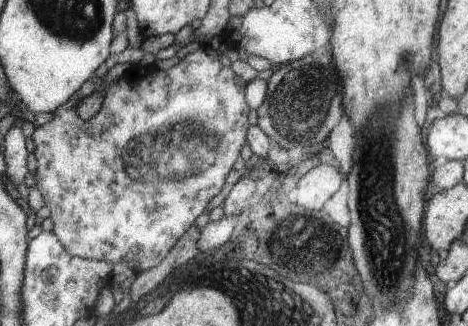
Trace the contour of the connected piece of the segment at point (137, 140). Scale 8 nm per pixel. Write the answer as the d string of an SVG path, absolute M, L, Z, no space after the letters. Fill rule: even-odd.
M201 46L197 52L185 56L175 68L171 70L159 70L155 64L149 66L141 66L141 64L133 64L129 66L129 70L113 84L105 86L105 76L103 78L93 78L89 80L77 94L75 98L65 104L63 108L59 108L51 122L45 126L35 128L35 134L31 136L35 142L35 158L37 158L37 190L41 192L45 206L51 210L51 220L55 224L53 232L55 236L59 236L59 240L63 242L63 246L67 248L67 252L71 252L71 256L77 258L85 258L85 260L99 260L99 262L125 262L129 268L133 268L135 272L147 272L157 268L159 264L163 264L163 260L167 260L167 256L171 256L171 250L175 248L175 244L179 244L179 240L183 240L183 236L195 226L195 220L207 210L209 202L221 194L221 190L225 188L225 180L229 176L229 172L233 170L235 162L239 160L239 154L243 150L243 146L249 142L247 136L251 132L251 122L249 122L249 112L251 112L251 104L247 102L247 80L243 80L233 68L223 66L221 62L221 54L217 50L213 50L211 46ZM99 94L103 96L103 104L99 114L95 114L91 120L83 120L77 114L77 106L93 96Z

